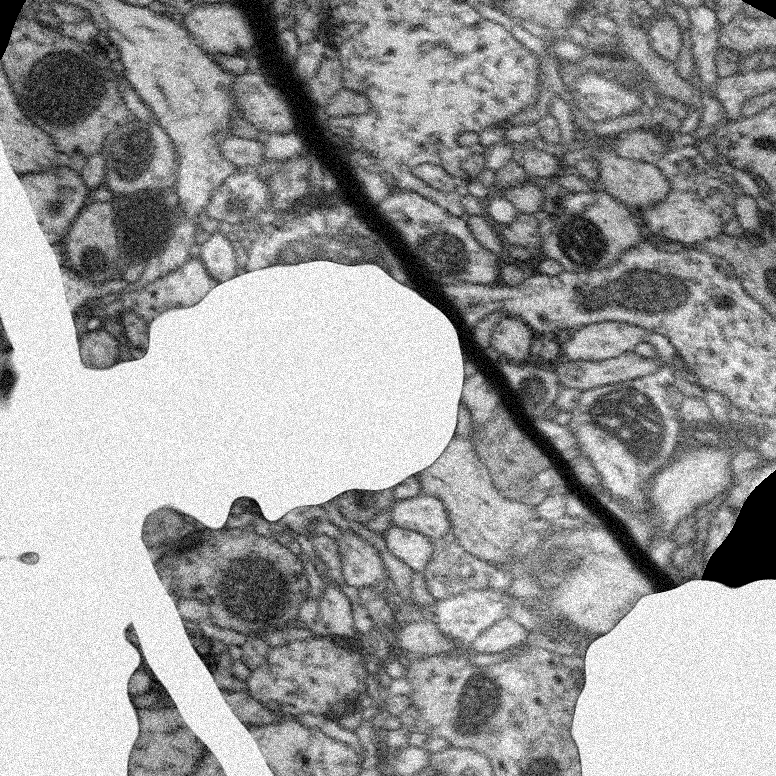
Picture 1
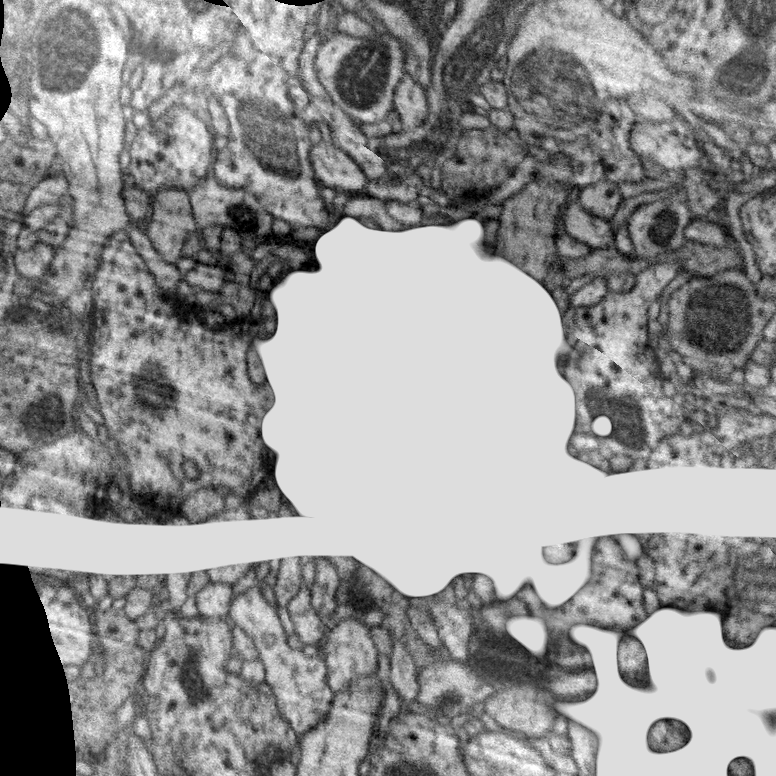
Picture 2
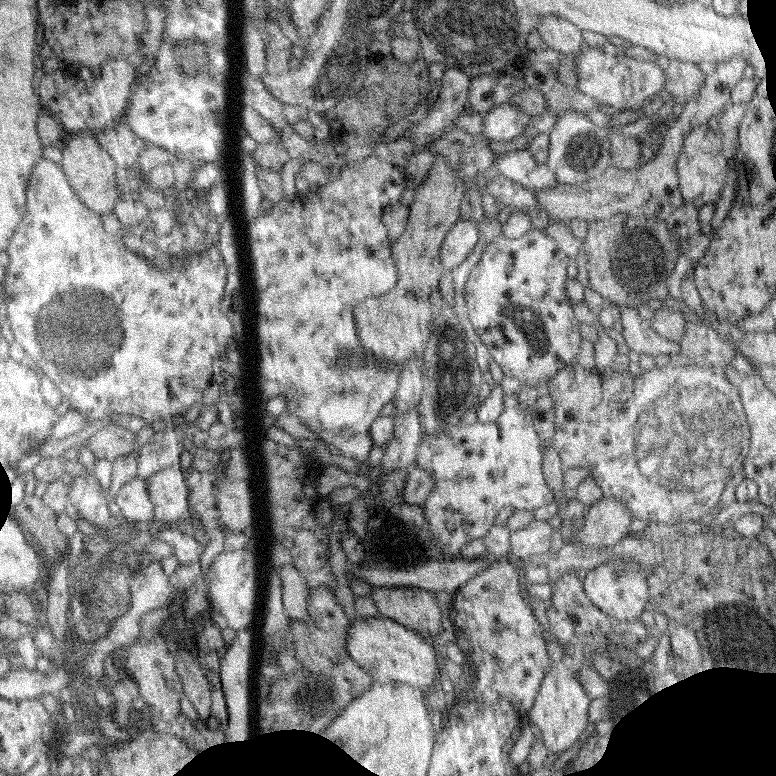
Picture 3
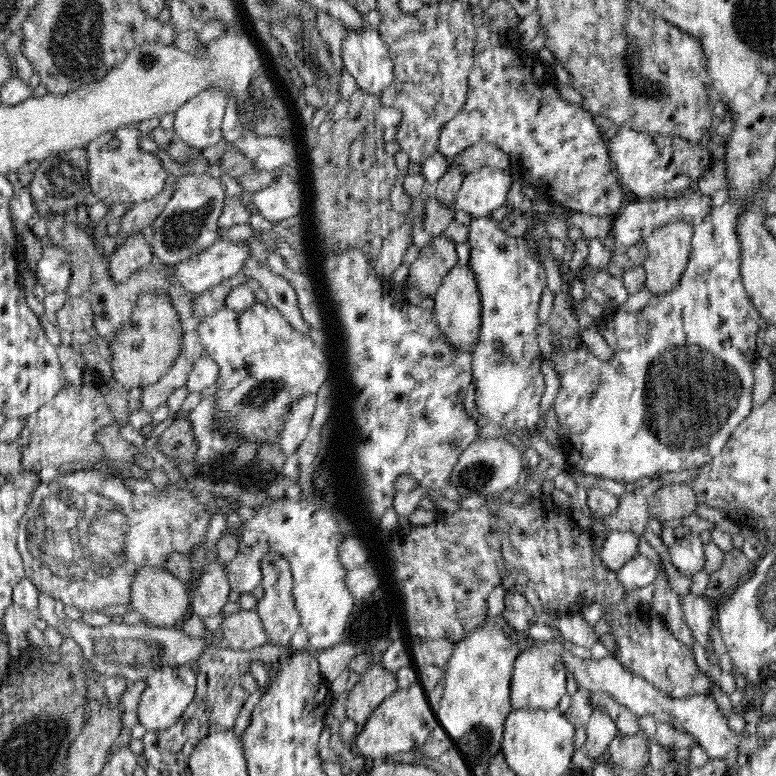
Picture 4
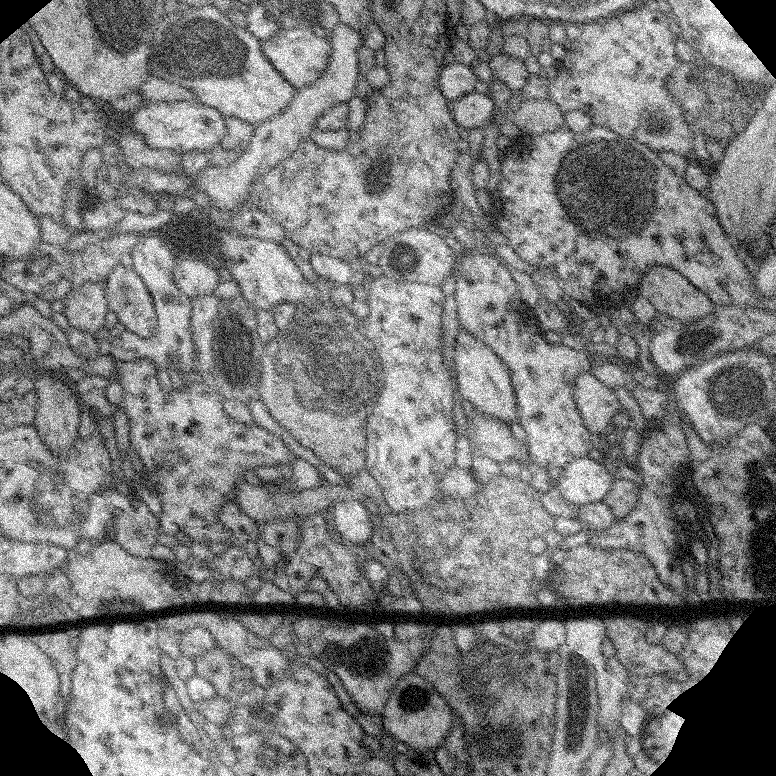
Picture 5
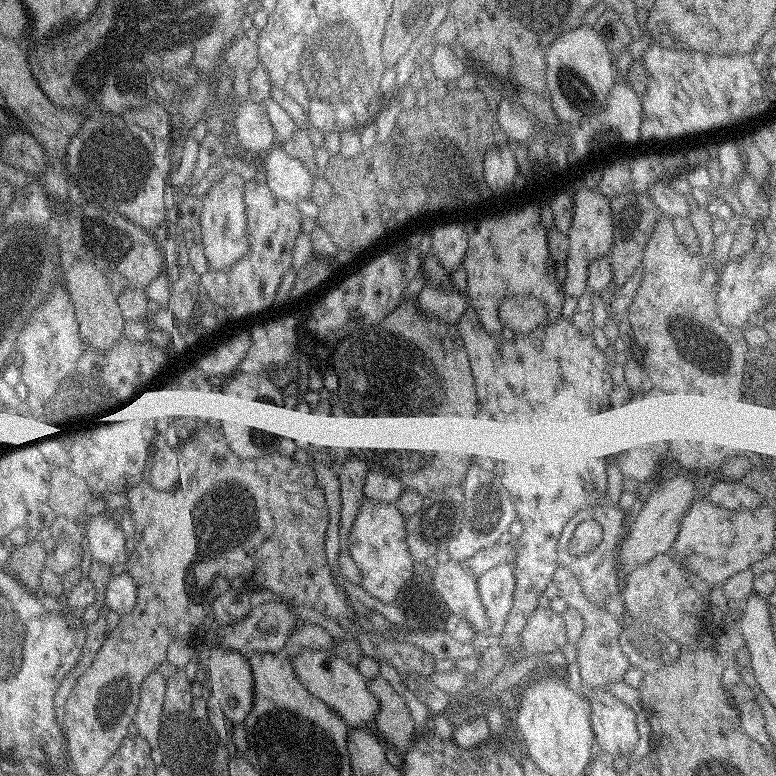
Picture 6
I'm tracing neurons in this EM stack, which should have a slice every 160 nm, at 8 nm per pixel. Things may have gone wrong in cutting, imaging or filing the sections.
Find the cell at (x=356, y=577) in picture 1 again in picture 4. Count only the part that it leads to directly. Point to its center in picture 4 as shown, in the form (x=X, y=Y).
(x=187, y=226)

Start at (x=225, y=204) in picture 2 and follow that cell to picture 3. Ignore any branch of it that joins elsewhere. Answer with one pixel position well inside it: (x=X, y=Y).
(x=125, y=146)

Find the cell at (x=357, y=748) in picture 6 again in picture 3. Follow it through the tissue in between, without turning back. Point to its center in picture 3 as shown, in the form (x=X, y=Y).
(x=295, y=591)

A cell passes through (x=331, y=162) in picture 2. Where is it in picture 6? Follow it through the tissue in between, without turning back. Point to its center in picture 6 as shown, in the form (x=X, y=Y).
(x=286, y=176)

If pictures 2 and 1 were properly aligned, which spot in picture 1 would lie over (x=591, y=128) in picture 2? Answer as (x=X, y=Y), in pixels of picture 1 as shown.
(x=500, y=576)

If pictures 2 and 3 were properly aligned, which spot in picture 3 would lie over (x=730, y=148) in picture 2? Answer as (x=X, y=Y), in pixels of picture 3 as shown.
(x=644, y=73)

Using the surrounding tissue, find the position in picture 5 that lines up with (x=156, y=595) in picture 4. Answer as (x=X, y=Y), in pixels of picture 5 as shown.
(x=54, y=390)

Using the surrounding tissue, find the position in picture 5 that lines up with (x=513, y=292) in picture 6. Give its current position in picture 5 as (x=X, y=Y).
(x=282, y=516)

